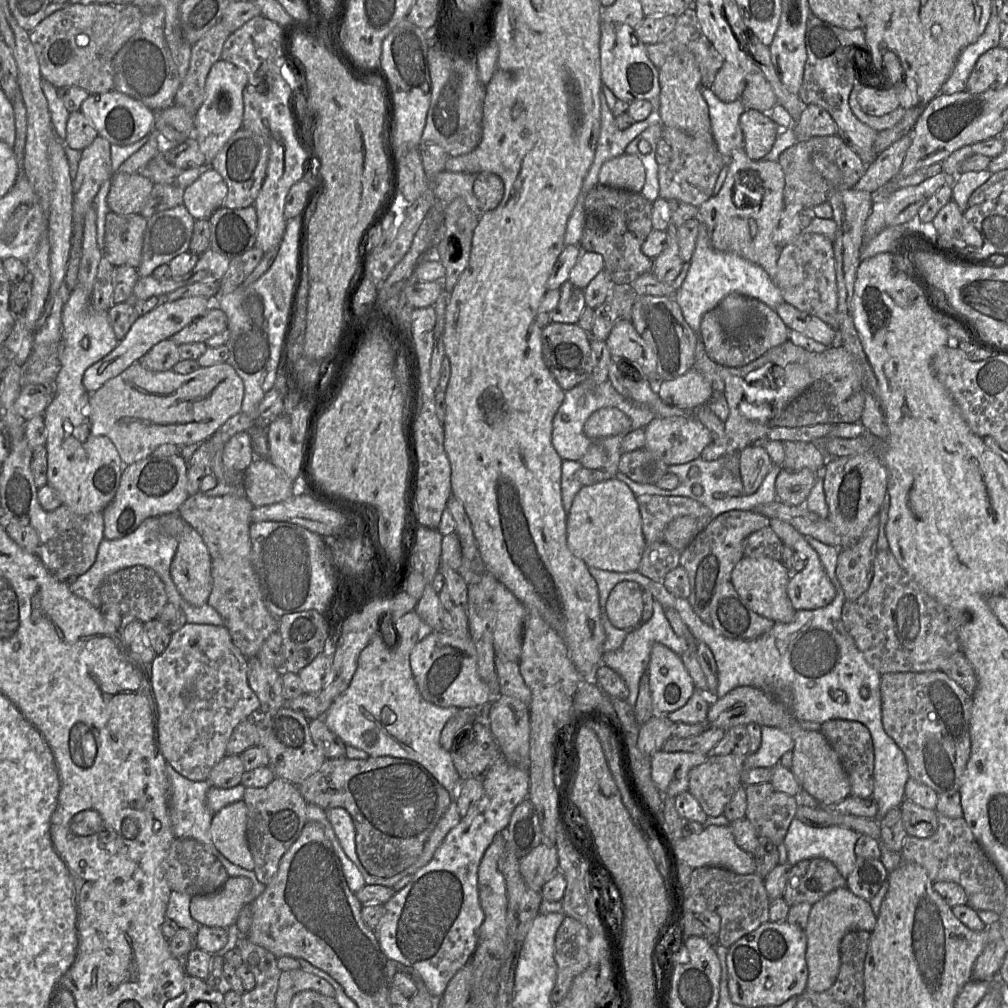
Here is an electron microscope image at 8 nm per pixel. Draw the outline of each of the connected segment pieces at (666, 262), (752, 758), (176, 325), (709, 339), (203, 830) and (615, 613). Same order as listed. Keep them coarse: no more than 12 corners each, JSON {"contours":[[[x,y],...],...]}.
{"contours":[[[677,227],[666,230],[667,248],[653,259],[652,273],[672,284],[683,268]],[[761,726],[761,744],[743,759],[743,769],[773,768],[792,751],[786,731]],[[201,296],[161,301],[83,375],[89,393],[203,316]],[[750,298],[745,321],[728,332],[717,305],[697,333],[712,361],[744,366],[785,343],[774,309]],[[169,763],[169,815],[177,839],[201,842],[230,877],[251,880],[244,905],[266,886],[214,846],[209,780],[192,781]],[[621,581],[606,614],[617,628],[641,621],[643,588]]]}

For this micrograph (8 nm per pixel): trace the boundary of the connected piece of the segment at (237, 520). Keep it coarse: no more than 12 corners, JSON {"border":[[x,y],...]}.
{"border":[[245,495],[188,496],[178,513],[211,556],[207,604],[257,656],[279,619],[251,561]]}

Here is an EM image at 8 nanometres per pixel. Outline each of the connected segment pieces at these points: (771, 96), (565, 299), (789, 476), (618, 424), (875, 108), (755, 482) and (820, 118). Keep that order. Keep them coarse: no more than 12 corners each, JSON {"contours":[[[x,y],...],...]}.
{"contours":[[[763,72],[745,77],[740,100],[768,113],[777,98]],[[567,280],[550,321],[577,324],[583,290]],[[780,469],[776,500],[801,505],[820,473]],[[615,407],[595,411],[583,432],[593,442],[632,431]],[[863,86],[857,100],[882,117],[900,106],[901,88]],[[763,444],[739,453],[745,494],[753,494],[773,467]],[[806,105],[793,133],[797,141],[837,135],[831,115]]]}

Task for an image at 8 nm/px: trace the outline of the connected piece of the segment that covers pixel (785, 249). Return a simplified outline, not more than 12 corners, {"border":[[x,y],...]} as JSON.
{"border":[[803,233],[781,247],[783,300],[839,331],[833,241]]}

